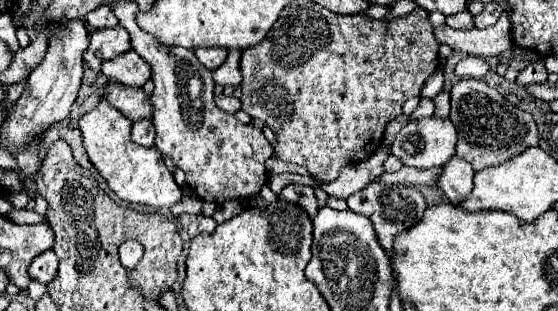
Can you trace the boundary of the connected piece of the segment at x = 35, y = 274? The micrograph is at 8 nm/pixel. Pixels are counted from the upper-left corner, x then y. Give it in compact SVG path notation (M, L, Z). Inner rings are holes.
M47 250L31 262L27 274L31 280L37 280L41 284L49 284L57 274L57 264L59 264L59 258L55 256L55 252Z

